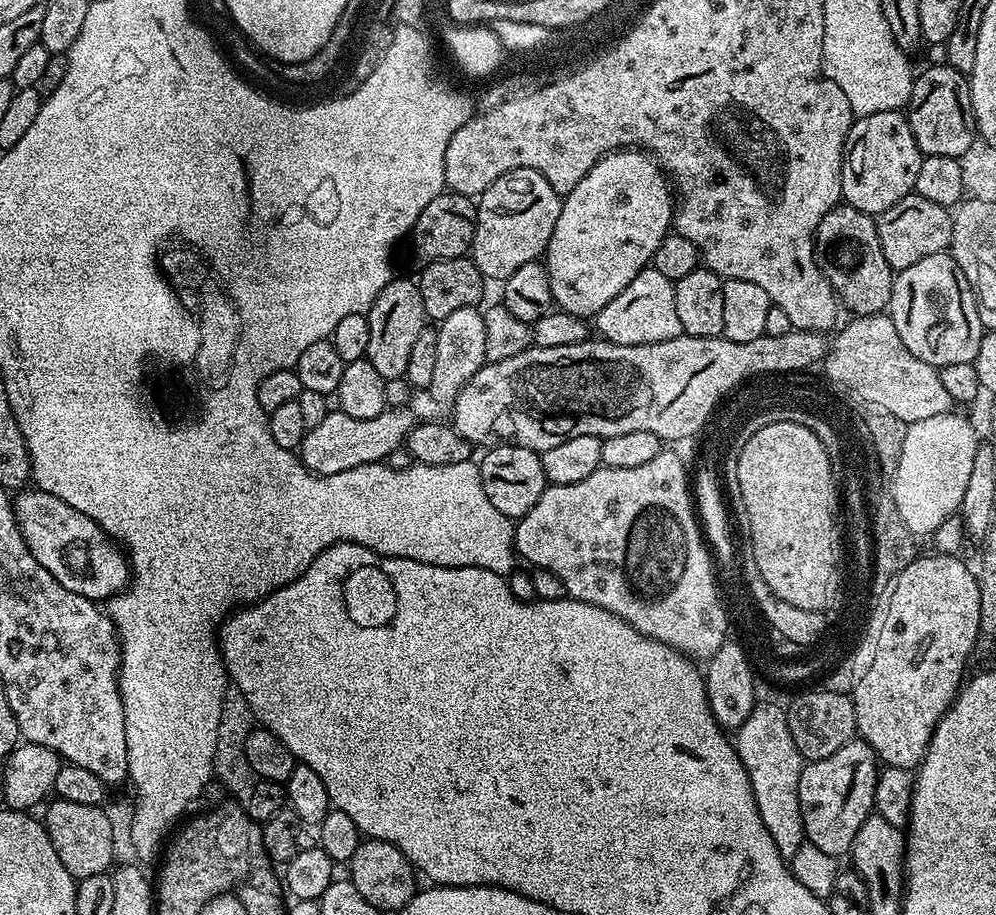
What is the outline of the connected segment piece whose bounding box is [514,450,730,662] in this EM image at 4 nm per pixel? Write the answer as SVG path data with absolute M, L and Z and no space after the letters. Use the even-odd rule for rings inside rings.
M661 450L658 458L644 463L643 466L634 466L631 470L614 470L602 466L598 470L594 470L594 474L590 474L590 478L586 478L582 482L548 484L544 493L538 498L538 502L534 502L534 506L526 515L515 521L514 527L516 529L515 551L518 553L519 559L521 556L522 559L529 560L529 565L532 568L545 568L550 570L550 574L558 574L558 578L562 578L565 593L571 599L590 602L594 606L602 606L602 610L610 610L610 614L622 618L630 626L634 626L634 630L650 637L651 640L657 640L674 650L683 652L685 656L696 662L707 662L726 643L727 636L724 635L728 632L730 616L726 611L725 601L718 591L714 560L710 555L709 545L702 535L702 528L698 523L697 513L694 511L693 497L691 495L688 497L688 472L684 469L683 462L674 453Z

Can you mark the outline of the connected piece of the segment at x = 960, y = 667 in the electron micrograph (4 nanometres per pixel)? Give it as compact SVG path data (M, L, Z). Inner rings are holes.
M917 555L916 560L896 576L891 589L890 612L879 635L873 665L850 693L859 739L866 741L890 768L919 769L938 722L956 701L956 694L966 676L964 667L972 651L977 651L980 638L980 582L977 573L973 569L971 572L960 556L931 555Z

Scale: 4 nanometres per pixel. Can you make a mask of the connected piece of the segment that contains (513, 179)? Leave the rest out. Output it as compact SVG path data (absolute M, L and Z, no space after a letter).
M511 169L502 174L479 195L476 204L476 229L470 258L478 266L480 273L489 281L503 282L510 274L514 274L514 270L526 266L526 262L540 260L547 253L550 234L554 234L554 226L558 226L558 216L563 205L562 196L538 170Z

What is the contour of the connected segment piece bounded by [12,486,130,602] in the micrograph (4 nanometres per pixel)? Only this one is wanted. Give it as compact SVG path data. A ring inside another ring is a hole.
M35 486L17 491L12 509L30 554L34 554L34 558L38 558L66 590L74 590L74 594L97 602L107 602L116 593L124 591L130 580L130 565L121 545L107 536L94 518Z

